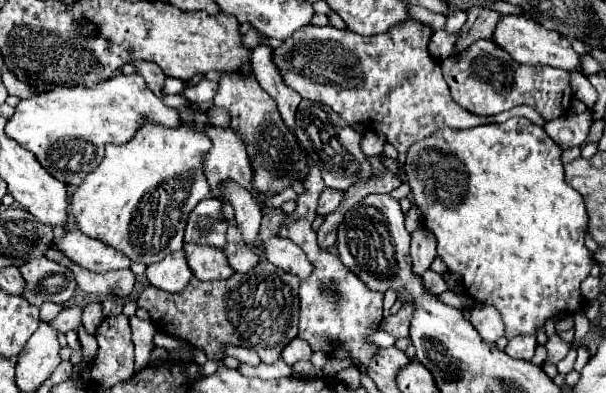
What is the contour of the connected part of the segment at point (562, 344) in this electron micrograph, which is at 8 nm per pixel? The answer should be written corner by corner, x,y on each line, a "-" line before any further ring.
555,333
555,335
551,335
551,337
547,339
547,345
545,345
545,347
547,347
547,353
549,353
549,355
547,355
547,361
555,365
555,363
559,363
559,361
567,355
567,351
571,349
571,343
563,341
563,339

